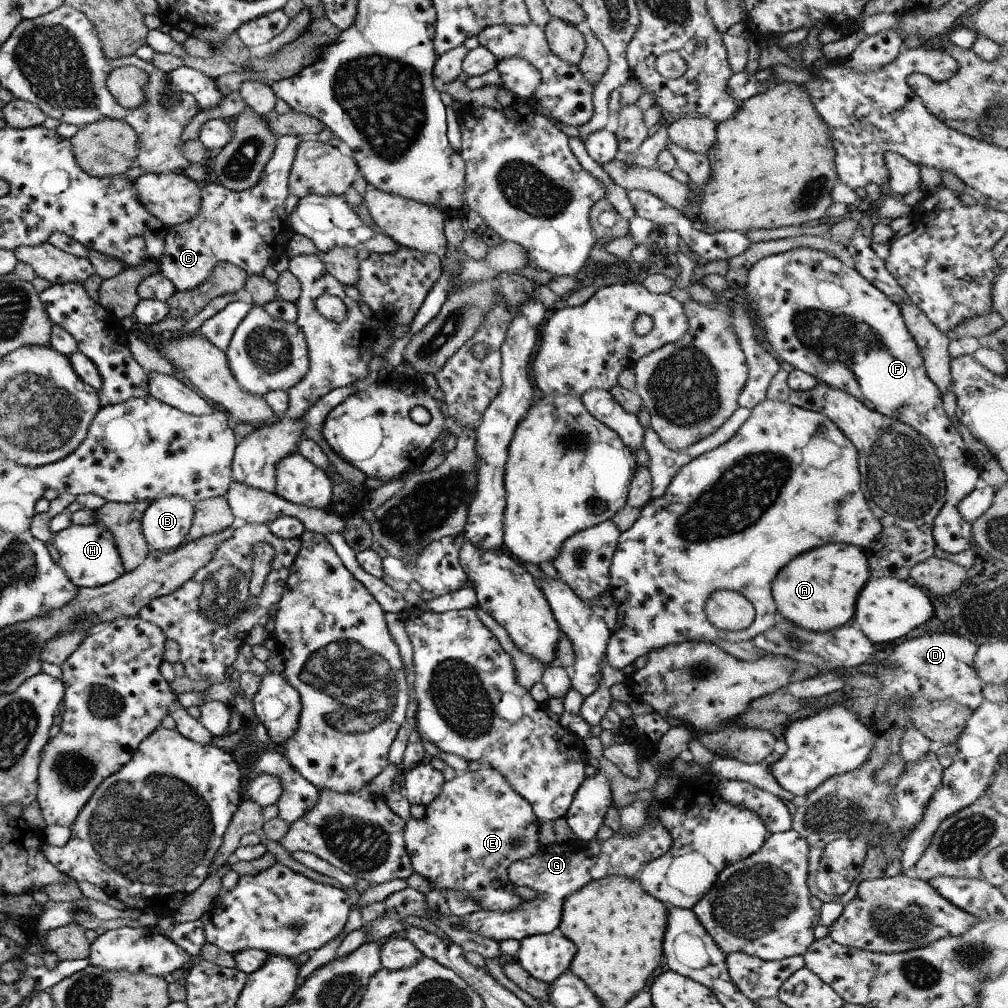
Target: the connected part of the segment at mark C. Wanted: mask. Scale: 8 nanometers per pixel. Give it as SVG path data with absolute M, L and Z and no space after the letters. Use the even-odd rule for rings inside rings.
M294 134L277 137L276 148L260 180L248 190L231 191L212 179L202 185L200 214L190 222L169 227L164 238L164 256L158 262L160 272L178 291L200 286L218 262L230 262L247 274L262 275L265 266L278 260L294 234L286 214L286 198L298 144L300 137Z

